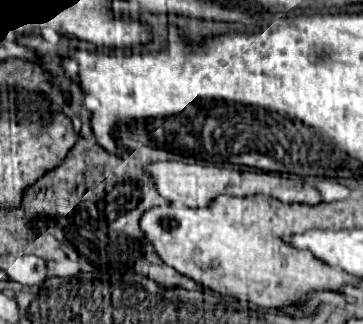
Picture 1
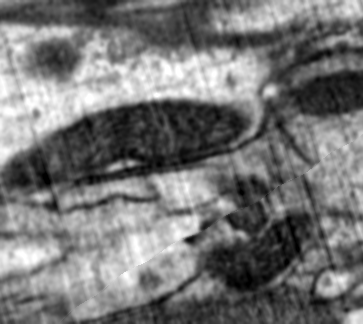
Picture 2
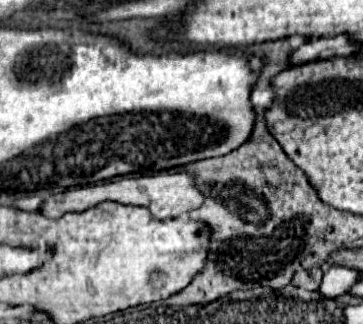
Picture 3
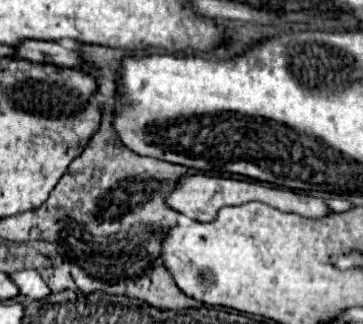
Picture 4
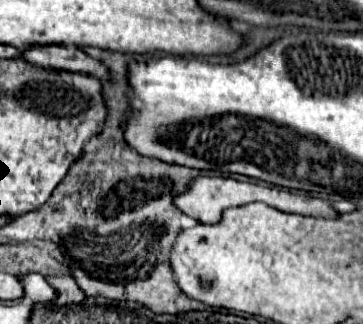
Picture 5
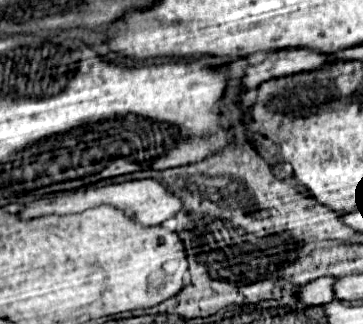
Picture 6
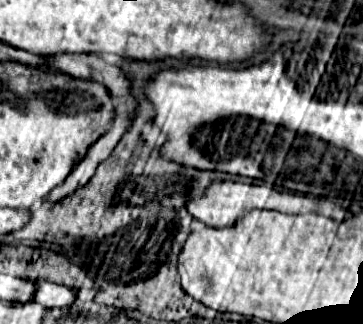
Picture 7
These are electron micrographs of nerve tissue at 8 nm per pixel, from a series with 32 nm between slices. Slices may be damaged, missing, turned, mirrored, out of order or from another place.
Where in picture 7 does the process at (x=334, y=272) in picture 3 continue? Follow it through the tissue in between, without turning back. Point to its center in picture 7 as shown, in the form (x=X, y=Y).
(x=49, y=295)

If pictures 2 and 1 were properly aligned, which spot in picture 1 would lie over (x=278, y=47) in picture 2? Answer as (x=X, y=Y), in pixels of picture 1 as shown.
(x=84, y=60)

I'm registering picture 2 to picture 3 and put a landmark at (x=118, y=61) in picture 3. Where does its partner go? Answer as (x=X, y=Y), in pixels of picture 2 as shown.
(x=127, y=56)

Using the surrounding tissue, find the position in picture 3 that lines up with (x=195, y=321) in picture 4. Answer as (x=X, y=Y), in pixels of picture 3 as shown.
(x=167, y=321)

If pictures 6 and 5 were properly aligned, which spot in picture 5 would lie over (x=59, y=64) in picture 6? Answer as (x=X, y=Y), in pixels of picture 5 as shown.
(x=303, y=64)

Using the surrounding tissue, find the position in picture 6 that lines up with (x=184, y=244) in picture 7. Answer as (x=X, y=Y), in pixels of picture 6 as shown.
(x=178, y=244)

